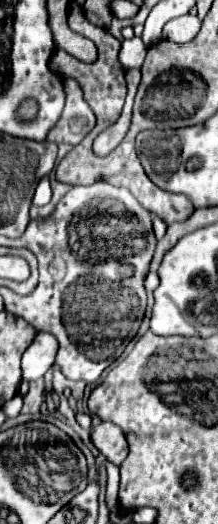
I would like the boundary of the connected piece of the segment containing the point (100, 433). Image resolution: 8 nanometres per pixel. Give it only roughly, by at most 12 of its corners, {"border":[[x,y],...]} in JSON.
{"border":[[98,423],[92,443],[114,465],[128,455],[124,431]]}

